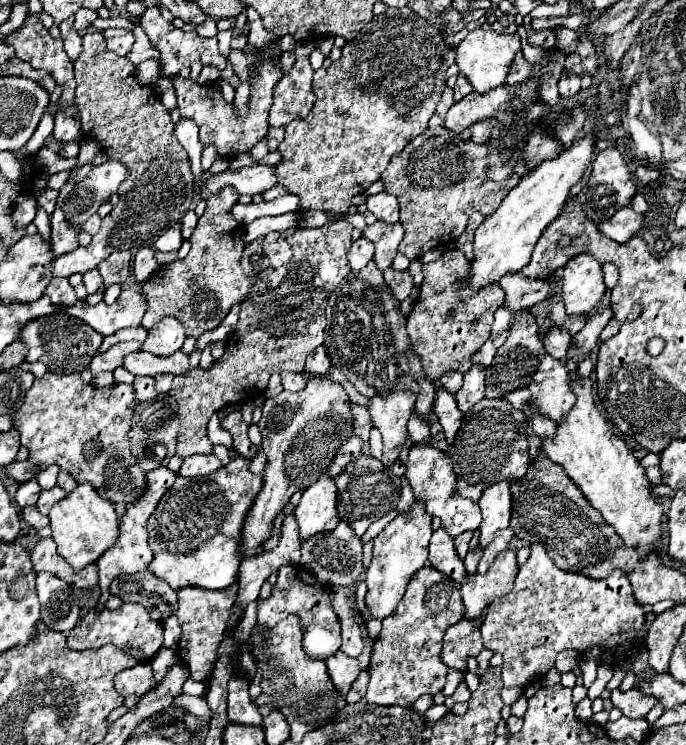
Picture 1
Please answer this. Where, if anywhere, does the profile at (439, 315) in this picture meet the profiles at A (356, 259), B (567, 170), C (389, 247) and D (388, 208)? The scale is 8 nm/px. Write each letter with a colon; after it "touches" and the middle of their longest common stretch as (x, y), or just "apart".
A: apart
B: touches (471, 285)
C: apart
D: apart

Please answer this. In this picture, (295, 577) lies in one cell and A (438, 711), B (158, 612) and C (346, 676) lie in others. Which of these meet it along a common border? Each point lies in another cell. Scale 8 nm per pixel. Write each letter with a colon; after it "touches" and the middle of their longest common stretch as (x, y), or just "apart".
A: apart
B: apart
C: touches (332, 654)

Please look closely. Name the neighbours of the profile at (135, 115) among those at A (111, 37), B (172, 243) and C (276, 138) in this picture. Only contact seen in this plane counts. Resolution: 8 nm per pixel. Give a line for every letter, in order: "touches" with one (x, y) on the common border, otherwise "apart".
A: touches (110, 49)
B: touches (164, 230)
C: apart

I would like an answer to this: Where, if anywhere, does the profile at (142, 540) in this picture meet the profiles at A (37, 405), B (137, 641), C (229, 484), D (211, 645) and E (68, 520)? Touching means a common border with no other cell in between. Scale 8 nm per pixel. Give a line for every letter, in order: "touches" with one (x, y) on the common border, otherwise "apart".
A: touches (144, 492)
B: touches (99, 611)
C: touches (148, 520)
D: apart
E: touches (114, 544)

